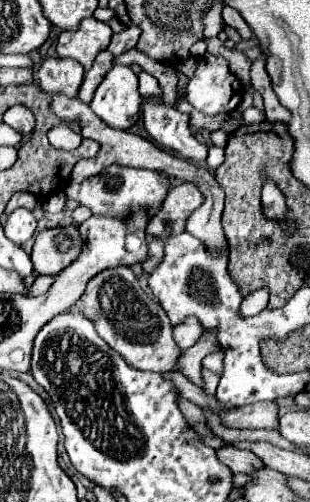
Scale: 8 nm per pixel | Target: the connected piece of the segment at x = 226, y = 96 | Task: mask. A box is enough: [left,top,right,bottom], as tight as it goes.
[185,55,243,115]

